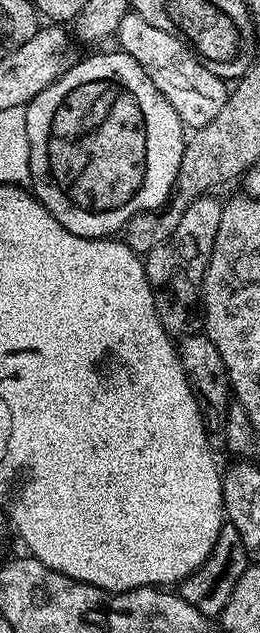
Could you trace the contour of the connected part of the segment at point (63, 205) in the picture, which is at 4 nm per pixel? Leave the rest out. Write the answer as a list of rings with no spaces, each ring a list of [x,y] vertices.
[[[114,49],[114,51],[102,51],[99,55],[90,55],[87,59],[80,60],[79,63],[71,62],[67,66],[66,72],[55,83],[43,89],[33,101],[27,103],[25,109],[28,145],[30,146],[32,194],[35,199],[46,206],[52,217],[56,217],[56,221],[60,221],[60,225],[64,225],[64,229],[85,239],[114,237],[125,228],[126,223],[132,217],[145,211],[157,211],[170,198],[170,192],[174,190],[176,173],[180,169],[182,154],[186,148],[187,136],[182,135],[184,126],[176,110],[168,103],[164,94],[160,93],[160,89],[152,83],[151,78],[144,73],[140,65],[136,63],[135,57],[130,57],[121,49]]]

